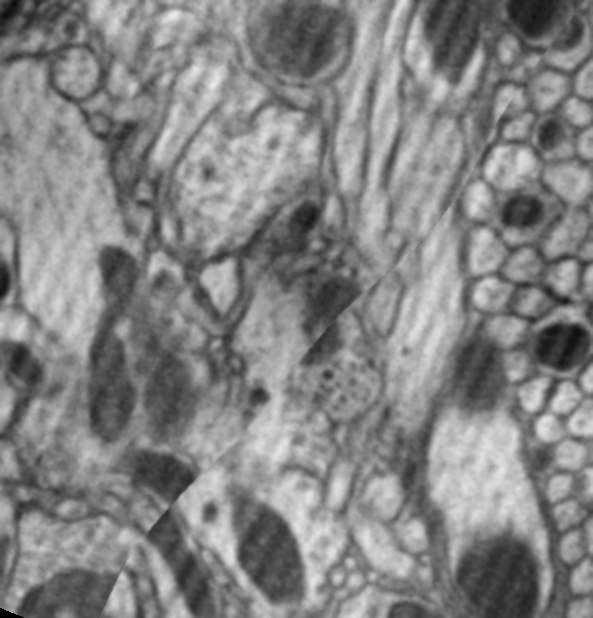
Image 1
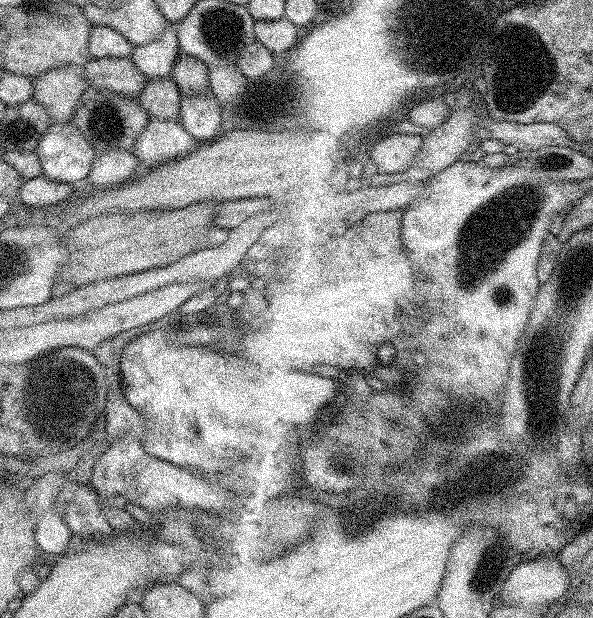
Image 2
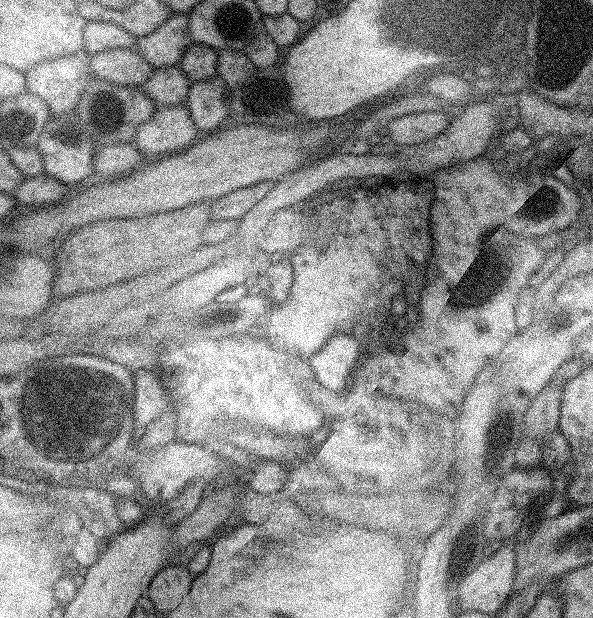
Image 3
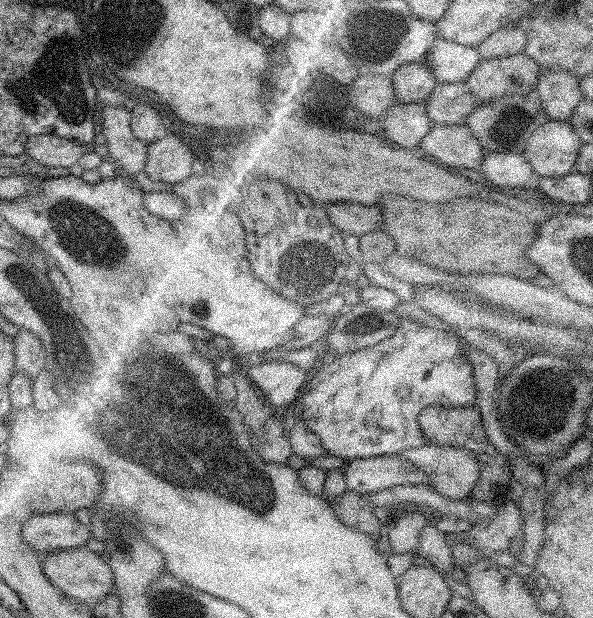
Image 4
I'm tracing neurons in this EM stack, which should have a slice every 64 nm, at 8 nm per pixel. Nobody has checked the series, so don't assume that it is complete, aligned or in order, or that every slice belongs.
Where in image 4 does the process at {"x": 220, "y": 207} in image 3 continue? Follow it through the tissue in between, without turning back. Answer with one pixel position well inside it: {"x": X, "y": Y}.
{"x": 352, "y": 218}

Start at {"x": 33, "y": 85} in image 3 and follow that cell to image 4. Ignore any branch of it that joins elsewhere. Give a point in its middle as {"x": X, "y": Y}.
{"x": 561, "y": 93}

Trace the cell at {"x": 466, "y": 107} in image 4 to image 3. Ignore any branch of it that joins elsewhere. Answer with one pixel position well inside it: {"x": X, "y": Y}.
{"x": 167, "y": 84}

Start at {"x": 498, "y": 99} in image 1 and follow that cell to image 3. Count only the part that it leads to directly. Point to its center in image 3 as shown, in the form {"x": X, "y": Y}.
{"x": 43, "y": 189}

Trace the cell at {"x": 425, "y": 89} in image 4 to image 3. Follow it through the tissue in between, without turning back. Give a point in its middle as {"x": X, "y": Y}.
{"x": 200, "y": 62}

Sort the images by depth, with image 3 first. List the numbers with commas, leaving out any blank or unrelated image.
3, 2, 1, 4

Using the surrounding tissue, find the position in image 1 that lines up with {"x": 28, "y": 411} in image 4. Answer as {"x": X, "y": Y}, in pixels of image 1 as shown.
{"x": 106, "y": 495}

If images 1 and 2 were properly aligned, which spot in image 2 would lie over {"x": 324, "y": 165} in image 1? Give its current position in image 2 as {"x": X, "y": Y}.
{"x": 160, "y": 324}

